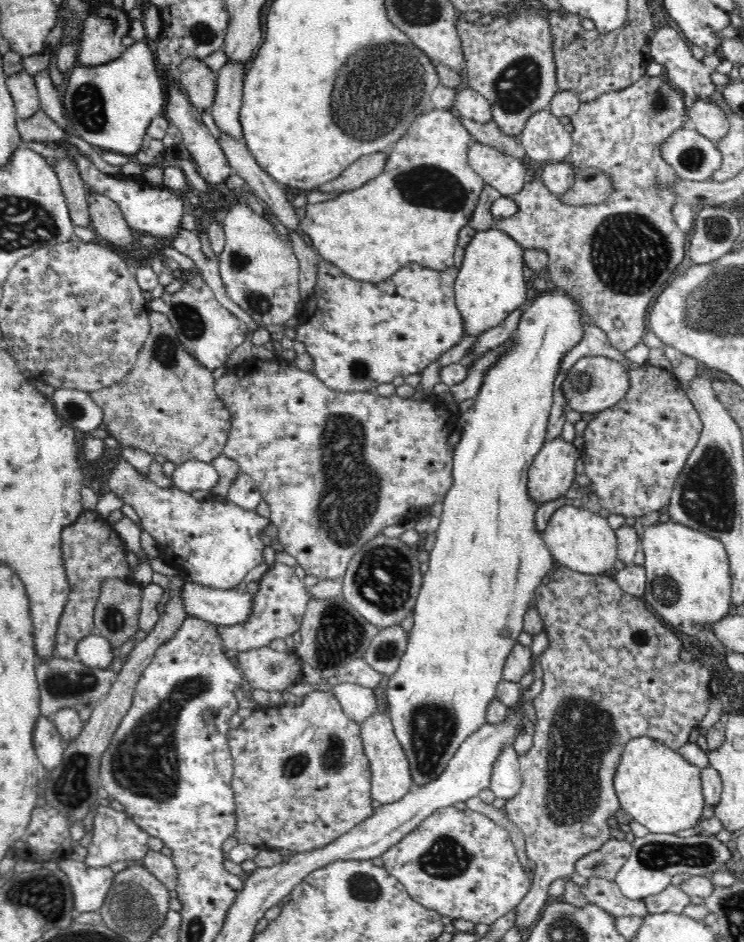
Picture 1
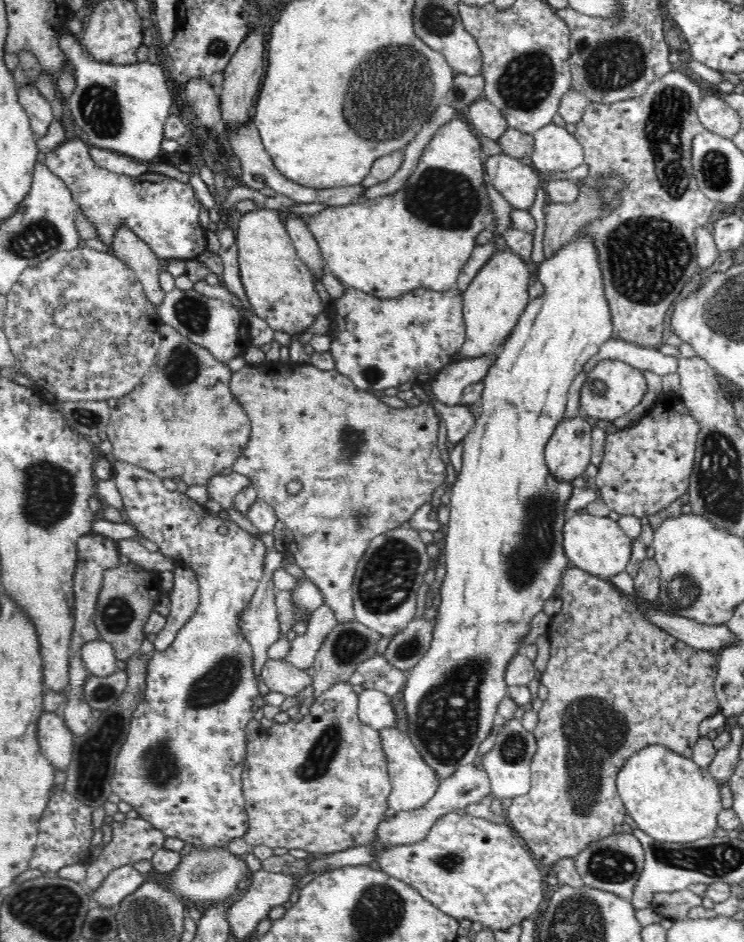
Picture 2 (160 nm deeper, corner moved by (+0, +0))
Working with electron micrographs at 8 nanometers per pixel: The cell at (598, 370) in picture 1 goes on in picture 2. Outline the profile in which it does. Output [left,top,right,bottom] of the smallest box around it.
[579,360,648,421]

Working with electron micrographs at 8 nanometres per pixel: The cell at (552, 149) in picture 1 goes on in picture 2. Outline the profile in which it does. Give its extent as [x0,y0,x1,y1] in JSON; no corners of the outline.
[531,123,584,179]

